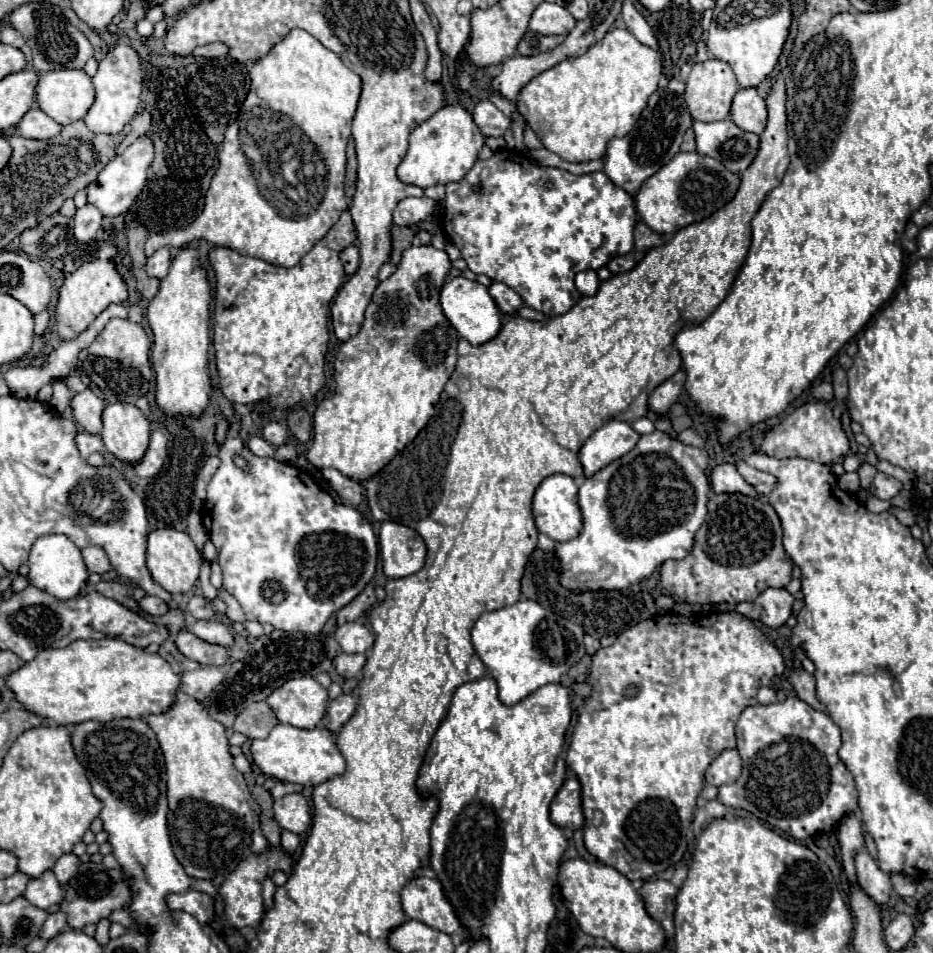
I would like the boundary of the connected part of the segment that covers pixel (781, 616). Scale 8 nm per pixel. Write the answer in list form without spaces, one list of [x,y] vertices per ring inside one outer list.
[[[766,589],[750,603],[740,603],[736,611],[748,615],[754,621],[760,621],[766,627],[780,627],[792,615],[794,597],[786,589]]]

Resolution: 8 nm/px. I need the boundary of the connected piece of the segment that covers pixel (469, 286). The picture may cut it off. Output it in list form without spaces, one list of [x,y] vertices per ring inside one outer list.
[[[462,275],[446,277],[446,281],[440,289],[440,307],[442,307],[444,315],[448,317],[448,321],[452,323],[452,327],[472,345],[482,345],[482,343],[494,339],[502,327],[500,311],[498,311],[494,299],[490,297],[488,289],[484,285],[480,285],[478,281],[470,281]]]

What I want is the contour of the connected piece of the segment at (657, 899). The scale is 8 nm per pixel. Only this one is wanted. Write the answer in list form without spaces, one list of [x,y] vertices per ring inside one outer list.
[[[662,879],[644,881],[644,885],[638,889],[638,893],[642,895],[648,913],[656,921],[664,921],[674,915],[678,889],[670,881],[662,881]]]

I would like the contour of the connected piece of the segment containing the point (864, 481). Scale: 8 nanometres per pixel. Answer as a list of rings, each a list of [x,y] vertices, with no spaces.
[[[864,463],[864,465],[858,469],[858,475],[860,475],[860,487],[862,487],[862,489],[870,487],[870,483],[872,483],[872,479],[874,479],[874,475],[876,475],[876,473],[878,473],[878,471],[876,471],[876,467],[874,467],[874,465]]]

